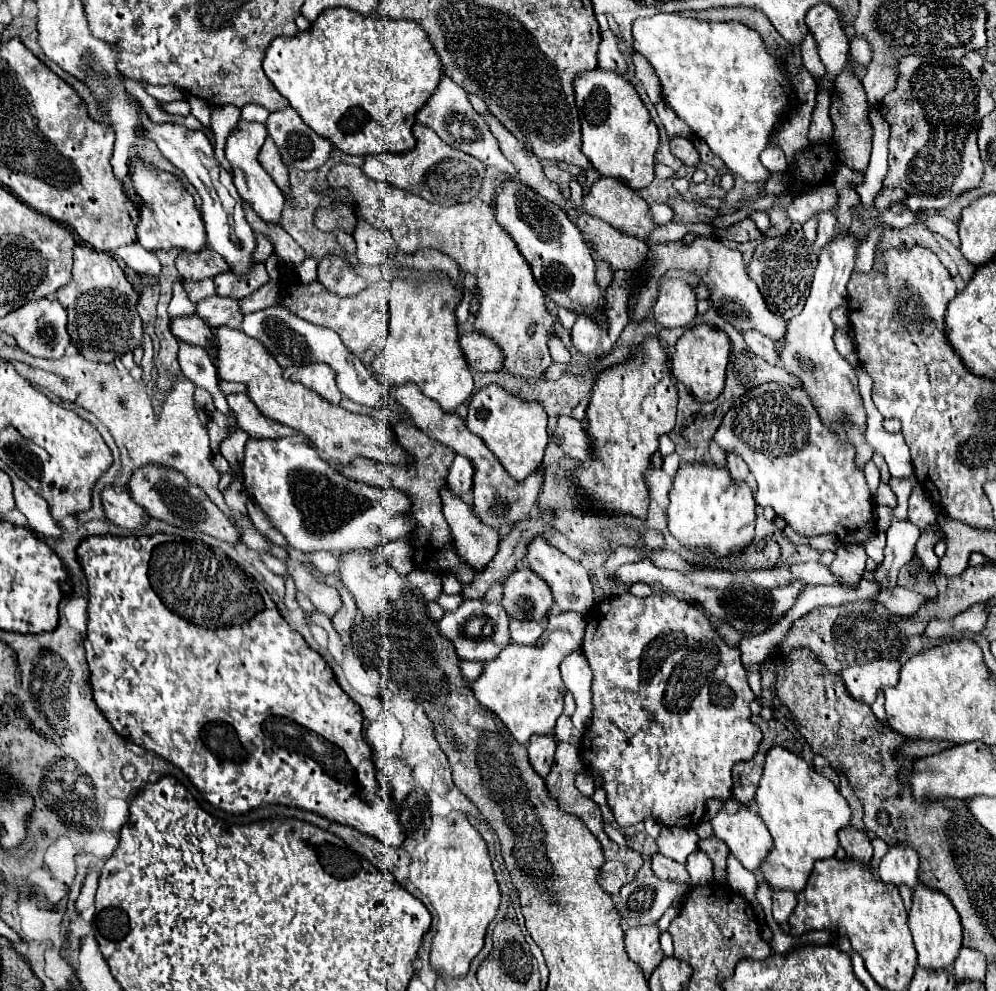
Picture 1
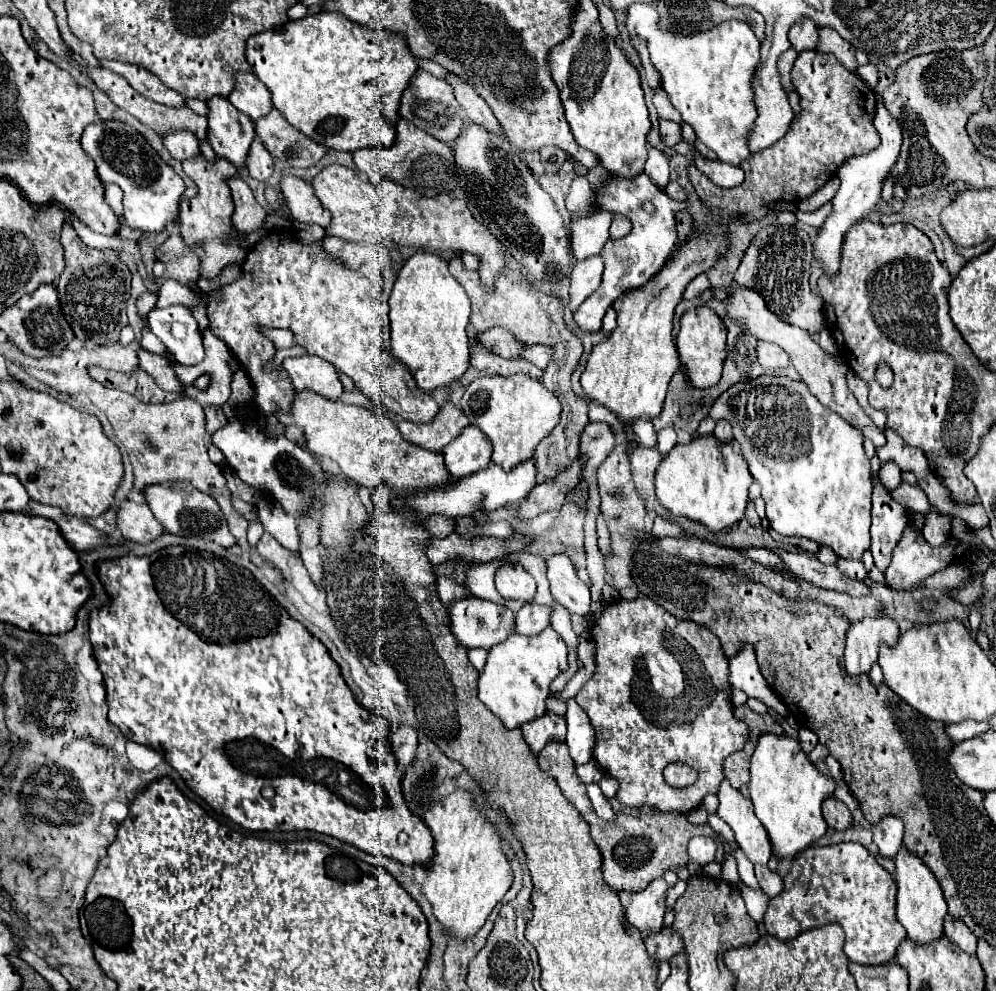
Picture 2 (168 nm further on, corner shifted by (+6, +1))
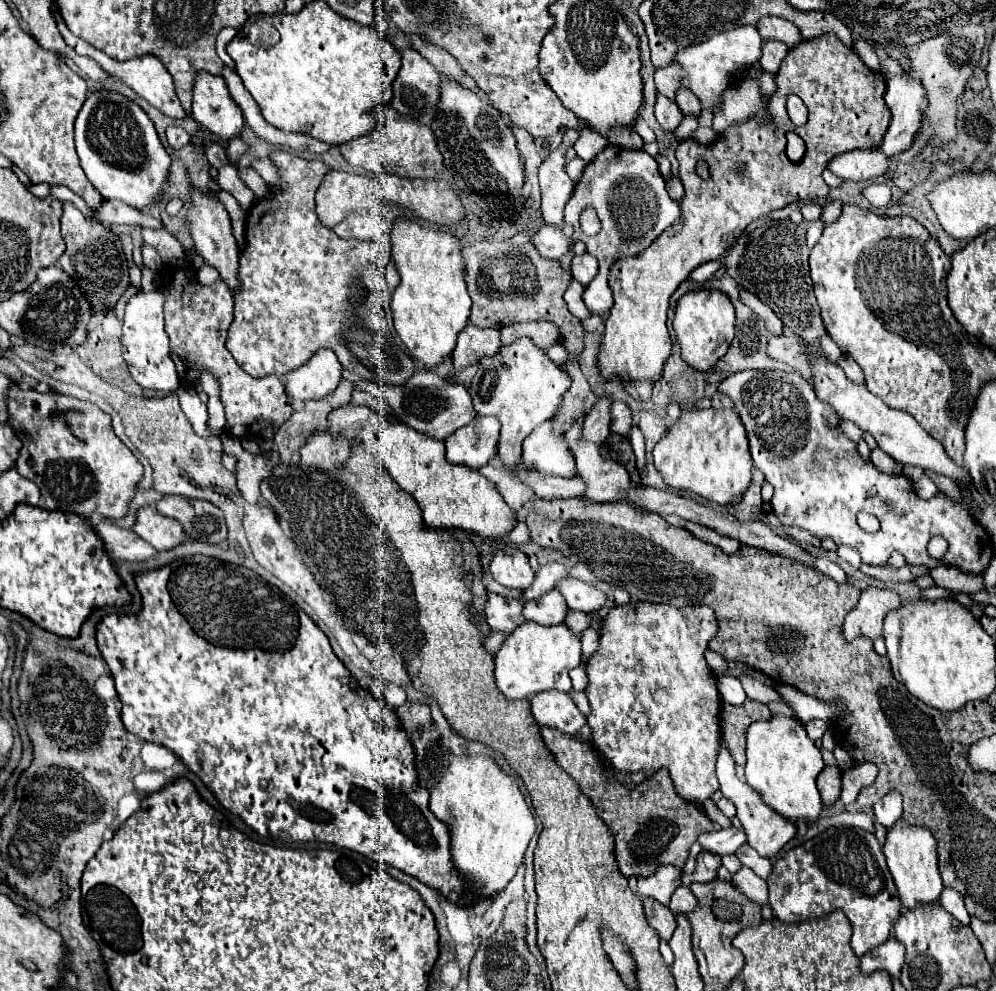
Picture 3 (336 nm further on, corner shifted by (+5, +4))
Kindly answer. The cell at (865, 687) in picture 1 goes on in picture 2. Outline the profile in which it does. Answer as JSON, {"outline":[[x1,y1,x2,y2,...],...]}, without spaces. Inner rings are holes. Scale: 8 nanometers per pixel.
{"outline":[[865,618,847,630,845,670,851,678,869,674,879,658,879,646,895,646,899,638,897,624,887,618]]}

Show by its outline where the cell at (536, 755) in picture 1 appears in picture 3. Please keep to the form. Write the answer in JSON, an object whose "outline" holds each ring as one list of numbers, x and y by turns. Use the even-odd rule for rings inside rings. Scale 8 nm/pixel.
{"outline":[[542,691,530,699,530,705,538,725,560,729,566,735,576,735,588,723,564,691]]}

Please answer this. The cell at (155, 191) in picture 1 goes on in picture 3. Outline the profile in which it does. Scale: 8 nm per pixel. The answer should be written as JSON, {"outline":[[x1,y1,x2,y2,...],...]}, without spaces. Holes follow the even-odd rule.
{"outline":[[114,91,88,93,74,125,76,151,90,183,104,199,120,199,144,209,162,193,170,169,170,157,162,147,150,117,128,97]]}

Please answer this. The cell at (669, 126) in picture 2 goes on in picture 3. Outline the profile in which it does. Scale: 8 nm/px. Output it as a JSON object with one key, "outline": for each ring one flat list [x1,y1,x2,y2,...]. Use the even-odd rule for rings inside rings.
{"outline":[[656,93,656,105,654,105,654,111,656,111,656,119,660,123,660,127,664,131,672,131,680,125,682,121,682,111,678,109,678,105,670,99,666,99,664,95,658,95]]}

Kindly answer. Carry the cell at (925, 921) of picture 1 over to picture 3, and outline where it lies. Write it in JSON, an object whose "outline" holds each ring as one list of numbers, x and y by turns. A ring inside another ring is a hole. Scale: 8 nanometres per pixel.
{"outline":[[904,819,886,831,886,843,882,847,886,855,888,869,894,877,894,883,900,893,900,901,906,909,912,909,916,903,934,903,942,893,942,879,938,873,938,851,936,839,926,827,910,825]]}

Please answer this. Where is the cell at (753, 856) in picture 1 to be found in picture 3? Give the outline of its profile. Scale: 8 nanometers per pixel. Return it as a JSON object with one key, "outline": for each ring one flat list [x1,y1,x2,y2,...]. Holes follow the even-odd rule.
{"outline":[[724,739,720,743,716,775,718,775,718,781,720,781,722,795,728,797,736,805,736,817,740,819,740,823,742,823,746,835,748,835,748,845,754,847,762,857,774,857,796,835,796,827,794,827,794,823,786,823,786,819,782,819,782,815,774,815,774,811,770,811,770,807,766,807,762,803,762,797,758,795,758,791,754,791,748,783,740,781,734,775,734,759,732,759,730,751,726,751]]}

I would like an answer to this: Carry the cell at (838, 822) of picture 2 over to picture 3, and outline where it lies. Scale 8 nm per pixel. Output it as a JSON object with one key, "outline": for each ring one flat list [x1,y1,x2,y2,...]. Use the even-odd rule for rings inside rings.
{"outline":[[826,765,822,769,822,775,818,775,816,779,816,785,818,785,818,791,820,791,820,797,826,805,832,805,838,797,840,797,840,769,836,765]]}

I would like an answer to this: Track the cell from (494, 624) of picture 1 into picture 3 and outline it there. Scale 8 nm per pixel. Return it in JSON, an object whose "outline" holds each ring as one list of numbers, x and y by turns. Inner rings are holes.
{"outline":[[490,593,484,607,486,623,490,625,492,631,512,633,522,619,522,609,524,609,524,599,520,597,510,599,510,597]]}

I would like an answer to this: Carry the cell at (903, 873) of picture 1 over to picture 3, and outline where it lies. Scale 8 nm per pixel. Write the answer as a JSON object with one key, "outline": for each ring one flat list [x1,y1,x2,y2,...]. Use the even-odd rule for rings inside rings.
{"outline":[[898,791,886,793,878,803,874,803,874,815,886,829,892,827,902,817,902,795,898,795]]}

